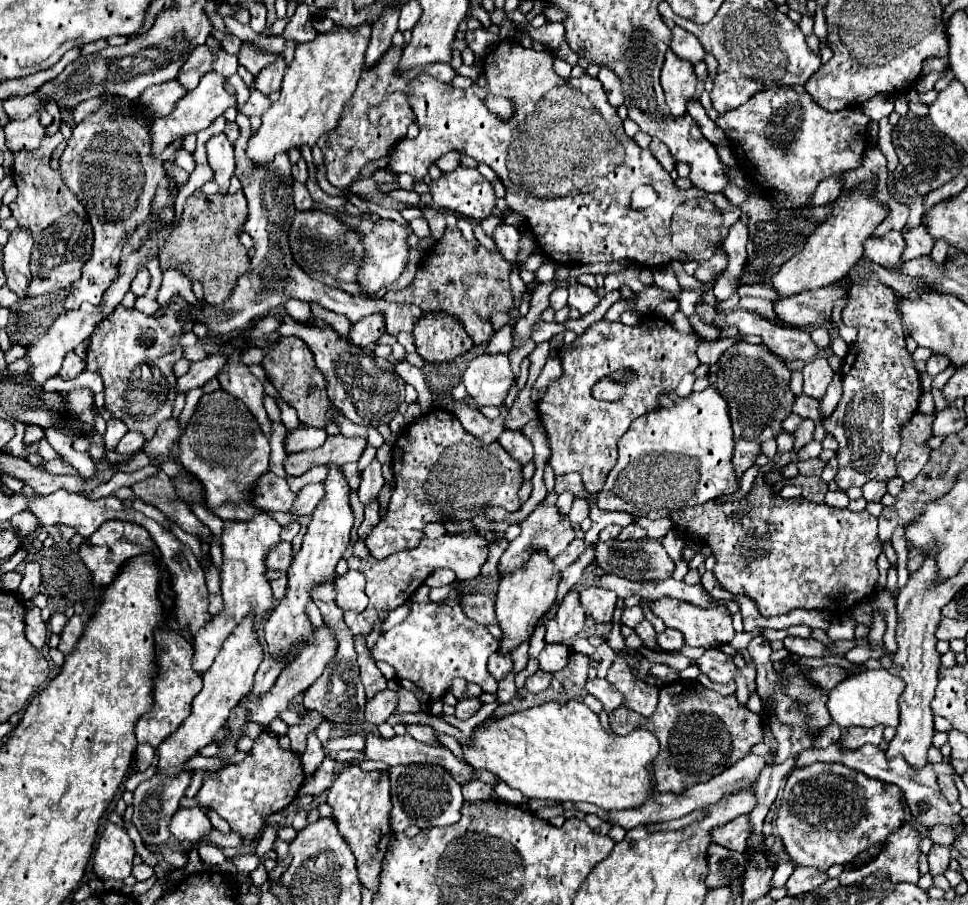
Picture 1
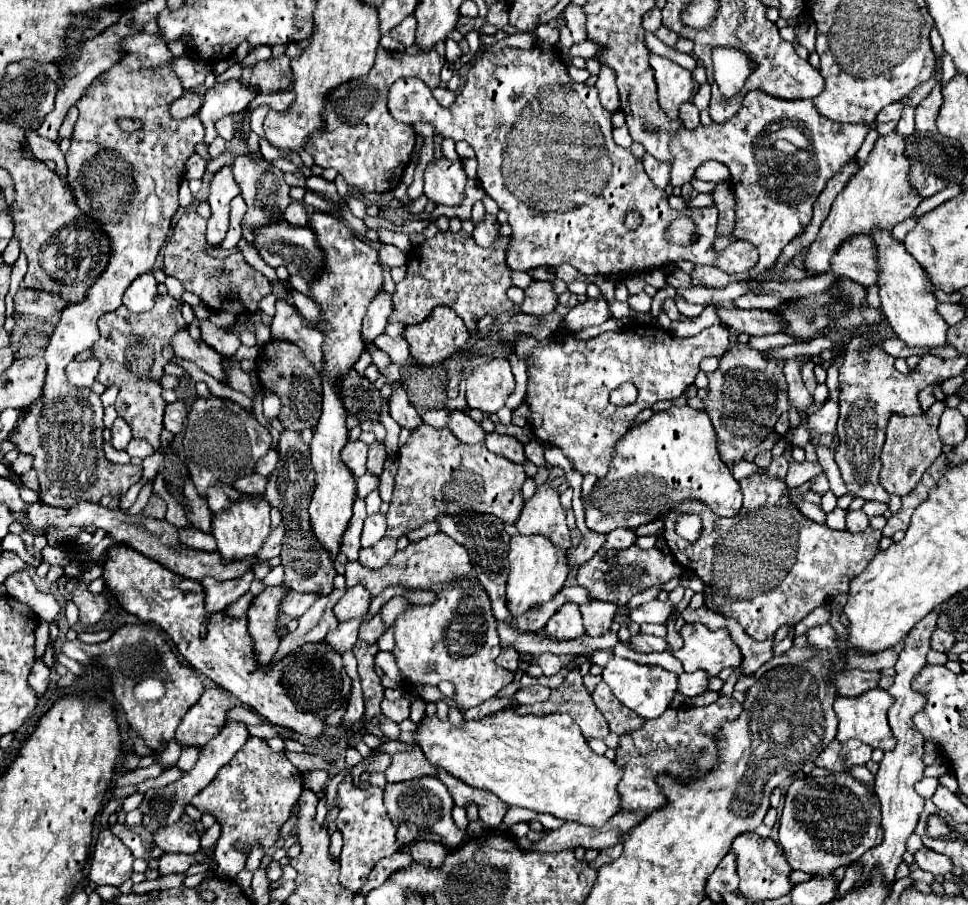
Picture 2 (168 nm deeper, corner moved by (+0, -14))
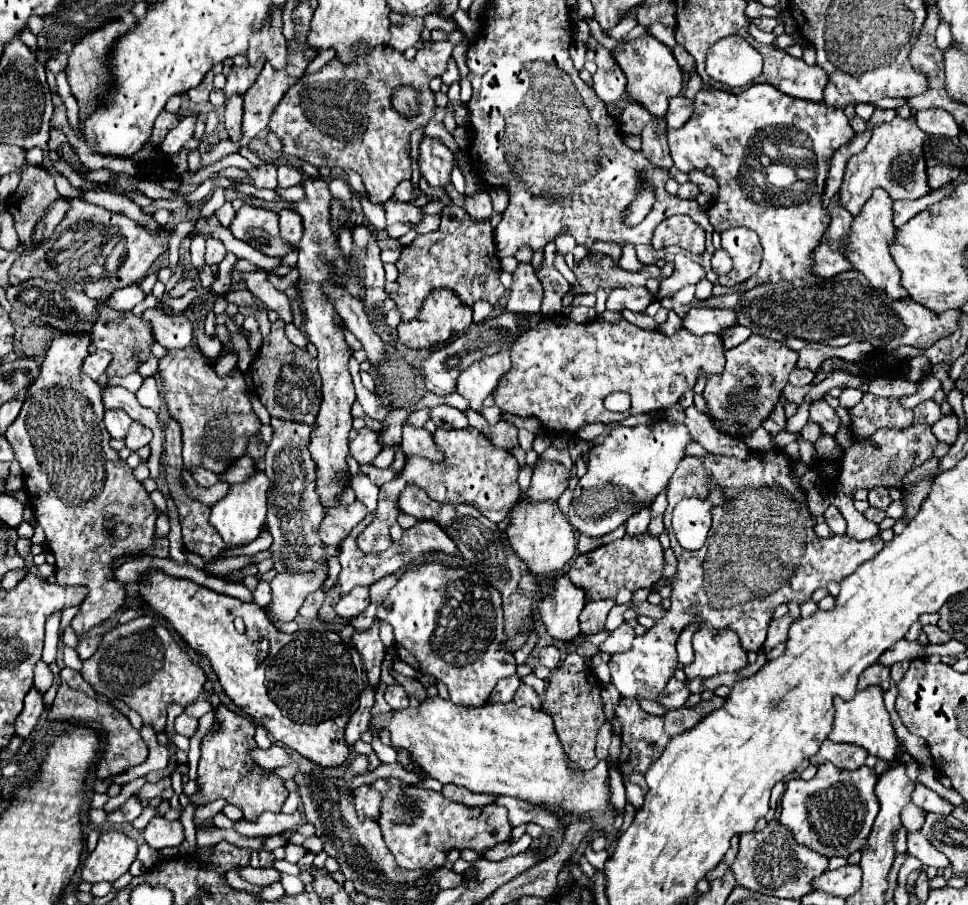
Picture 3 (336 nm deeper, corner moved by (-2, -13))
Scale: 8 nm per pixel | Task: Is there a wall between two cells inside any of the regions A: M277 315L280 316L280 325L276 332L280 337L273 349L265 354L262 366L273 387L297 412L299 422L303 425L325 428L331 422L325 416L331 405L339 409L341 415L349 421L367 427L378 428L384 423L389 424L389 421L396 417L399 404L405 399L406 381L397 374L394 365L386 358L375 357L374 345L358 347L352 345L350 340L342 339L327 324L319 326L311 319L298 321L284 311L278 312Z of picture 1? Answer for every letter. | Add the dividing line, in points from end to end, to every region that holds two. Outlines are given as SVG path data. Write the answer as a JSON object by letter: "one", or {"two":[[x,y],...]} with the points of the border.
{"A":{"two":[[280,336],[297,336],[306,344],[314,364],[324,376],[326,395],[332,404]]}}

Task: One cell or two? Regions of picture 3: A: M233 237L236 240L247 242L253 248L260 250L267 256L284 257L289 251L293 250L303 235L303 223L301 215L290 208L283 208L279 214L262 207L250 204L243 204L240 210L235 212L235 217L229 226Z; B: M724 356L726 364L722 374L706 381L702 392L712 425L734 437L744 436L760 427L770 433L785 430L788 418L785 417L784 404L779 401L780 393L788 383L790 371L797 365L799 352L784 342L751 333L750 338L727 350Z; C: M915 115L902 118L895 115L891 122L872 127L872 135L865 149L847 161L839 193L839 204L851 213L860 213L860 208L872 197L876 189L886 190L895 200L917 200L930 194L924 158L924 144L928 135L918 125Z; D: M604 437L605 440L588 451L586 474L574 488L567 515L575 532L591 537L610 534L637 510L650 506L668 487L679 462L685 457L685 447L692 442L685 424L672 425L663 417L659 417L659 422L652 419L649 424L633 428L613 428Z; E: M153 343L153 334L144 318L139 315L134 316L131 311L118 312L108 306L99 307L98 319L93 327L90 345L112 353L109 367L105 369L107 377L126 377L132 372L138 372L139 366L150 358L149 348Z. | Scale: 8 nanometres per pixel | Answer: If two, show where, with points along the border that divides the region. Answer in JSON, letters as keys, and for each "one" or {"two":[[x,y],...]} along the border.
{"A":{"two":[[278,214],[279,236],[294,247]]},"B":{"two":[[778,400],[762,422],[762,426]]},"C":"one","D":"one","E":"one"}

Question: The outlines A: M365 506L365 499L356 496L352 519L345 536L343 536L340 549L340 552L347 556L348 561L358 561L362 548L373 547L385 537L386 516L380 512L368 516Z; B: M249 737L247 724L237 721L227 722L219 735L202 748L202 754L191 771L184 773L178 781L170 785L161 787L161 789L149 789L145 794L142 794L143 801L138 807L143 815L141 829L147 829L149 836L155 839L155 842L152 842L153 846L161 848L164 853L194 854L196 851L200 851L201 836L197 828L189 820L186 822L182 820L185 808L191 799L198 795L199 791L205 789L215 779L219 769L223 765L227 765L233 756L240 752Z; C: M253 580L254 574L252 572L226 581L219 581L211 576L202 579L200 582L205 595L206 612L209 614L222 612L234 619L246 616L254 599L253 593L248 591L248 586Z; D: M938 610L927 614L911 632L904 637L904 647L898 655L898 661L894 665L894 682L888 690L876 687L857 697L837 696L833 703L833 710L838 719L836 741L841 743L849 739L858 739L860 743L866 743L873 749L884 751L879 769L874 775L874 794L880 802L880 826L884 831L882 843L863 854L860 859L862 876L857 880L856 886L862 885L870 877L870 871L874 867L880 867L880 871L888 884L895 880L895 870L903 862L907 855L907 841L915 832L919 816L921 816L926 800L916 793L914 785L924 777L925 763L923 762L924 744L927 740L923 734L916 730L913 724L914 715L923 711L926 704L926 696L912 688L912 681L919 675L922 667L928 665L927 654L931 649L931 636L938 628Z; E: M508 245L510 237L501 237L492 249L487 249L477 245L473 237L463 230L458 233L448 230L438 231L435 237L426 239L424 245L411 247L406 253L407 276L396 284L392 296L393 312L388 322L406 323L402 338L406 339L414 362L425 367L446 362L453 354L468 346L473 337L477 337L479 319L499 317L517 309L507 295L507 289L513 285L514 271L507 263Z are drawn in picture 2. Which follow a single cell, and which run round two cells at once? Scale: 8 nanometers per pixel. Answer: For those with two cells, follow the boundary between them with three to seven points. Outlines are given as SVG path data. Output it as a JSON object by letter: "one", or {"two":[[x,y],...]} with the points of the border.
{"A":{"two":[[368,516],[363,521],[359,540],[362,547]]},"B":{"two":[[181,820],[179,819],[174,823],[168,823],[160,827],[152,836]]},"C":{"two":[[247,591],[230,602],[222,611]]},"D":{"two":[[888,689],[893,701],[888,707],[887,719],[895,745],[884,751]]},"E":{"two":[[407,325],[423,322],[435,306],[446,305],[462,320],[471,338]]}}

